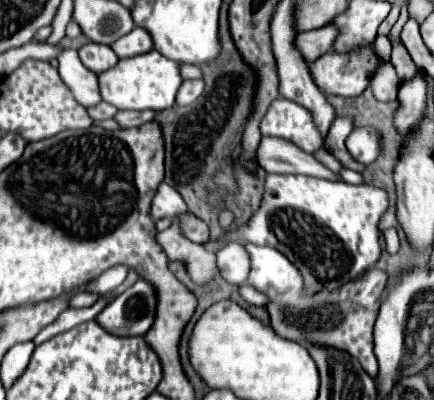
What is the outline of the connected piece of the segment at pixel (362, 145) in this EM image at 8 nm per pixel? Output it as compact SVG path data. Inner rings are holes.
M356 127L346 139L348 153L362 165L370 165L382 153L380 133L374 127Z

